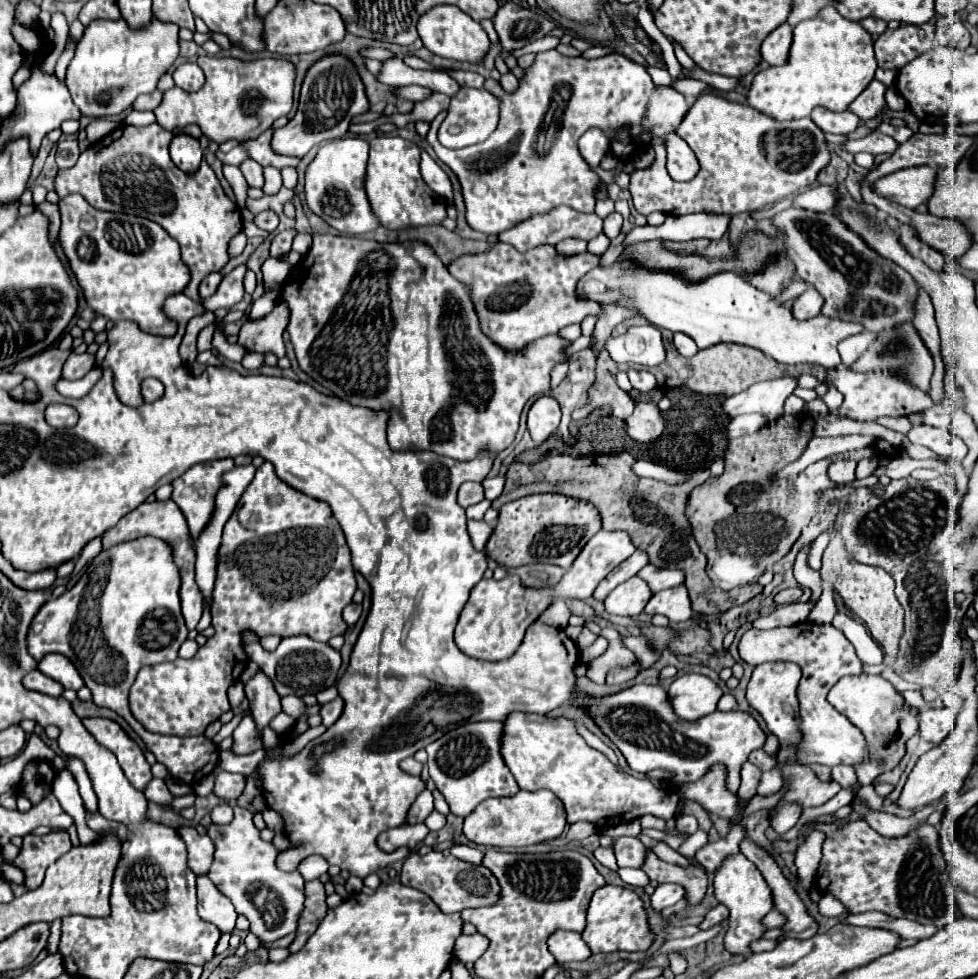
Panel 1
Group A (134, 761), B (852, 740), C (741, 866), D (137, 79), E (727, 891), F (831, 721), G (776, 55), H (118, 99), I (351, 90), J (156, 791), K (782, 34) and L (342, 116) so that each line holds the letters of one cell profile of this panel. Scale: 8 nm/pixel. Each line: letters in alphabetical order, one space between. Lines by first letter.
A
B F
C E
D H
G K
I L
J

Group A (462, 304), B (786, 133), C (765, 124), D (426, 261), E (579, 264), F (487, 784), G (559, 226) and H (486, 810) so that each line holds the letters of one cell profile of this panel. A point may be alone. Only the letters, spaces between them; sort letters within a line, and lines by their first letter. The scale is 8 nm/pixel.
A D
B C
E
F
G
H

